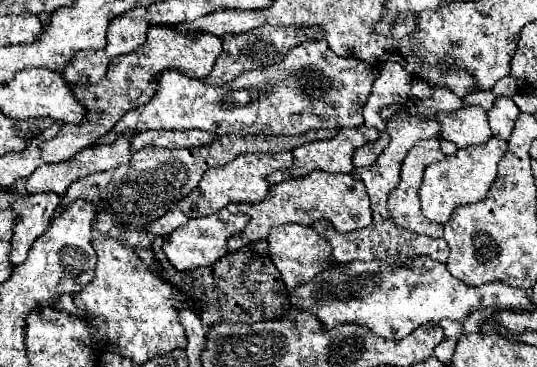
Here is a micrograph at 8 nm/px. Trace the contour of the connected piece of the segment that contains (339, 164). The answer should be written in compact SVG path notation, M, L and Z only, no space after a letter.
M360 126L360 128L342 128L330 140L316 140L316 142L308 142L308 144L296 148L294 150L294 166L288 172L274 172L268 180L272 184L278 184L278 182L284 182L288 176L306 176L312 170L350 174L352 172L352 156L354 156L354 150L360 148L360 146L364 146L366 142L374 142L378 138L380 138L380 132L376 128L366 128L366 126Z

